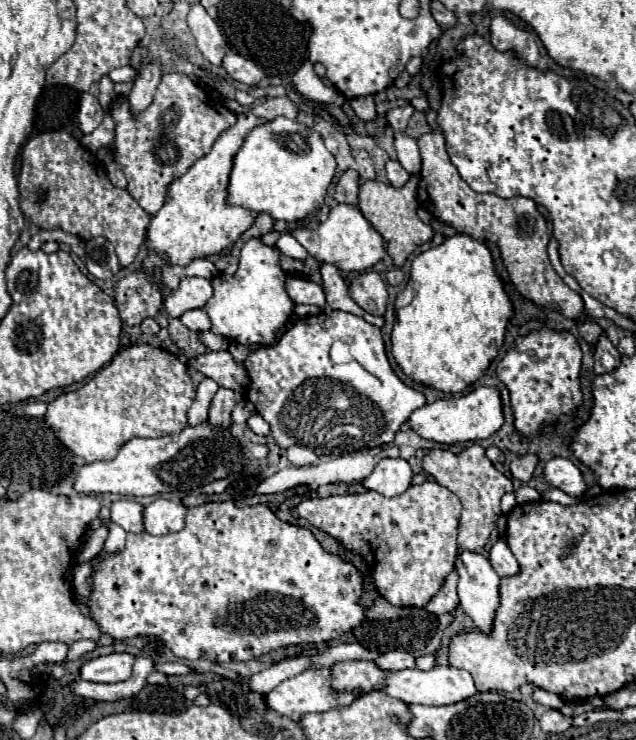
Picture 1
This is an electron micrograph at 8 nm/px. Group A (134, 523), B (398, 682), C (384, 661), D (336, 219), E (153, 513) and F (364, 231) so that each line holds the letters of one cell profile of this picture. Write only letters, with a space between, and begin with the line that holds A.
A
B
C
D F
E

